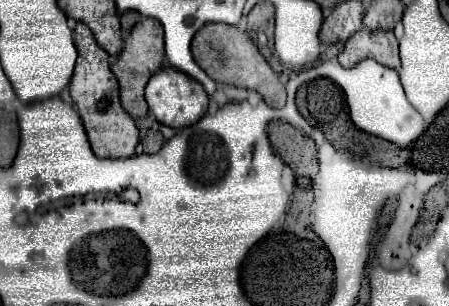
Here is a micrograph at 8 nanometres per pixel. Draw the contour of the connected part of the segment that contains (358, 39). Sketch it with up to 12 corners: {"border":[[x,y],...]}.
{"border":[[357,31],[339,53],[343,67],[375,59],[399,69],[391,31]]}

